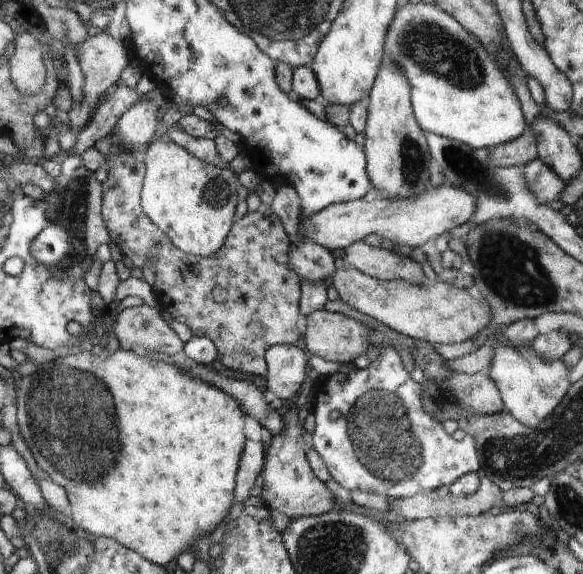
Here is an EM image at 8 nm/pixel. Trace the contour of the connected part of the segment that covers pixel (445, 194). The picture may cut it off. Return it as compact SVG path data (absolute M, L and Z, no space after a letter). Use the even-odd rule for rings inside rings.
M445 183L441 187L429 186L416 199L406 201L381 198L373 202L365 199L331 203L310 214L302 224L304 236L327 251L343 250L354 242L363 241L367 234L378 234L383 240L391 240L395 245L420 247L432 236L453 231L467 223L475 212L476 200L471 193Z

